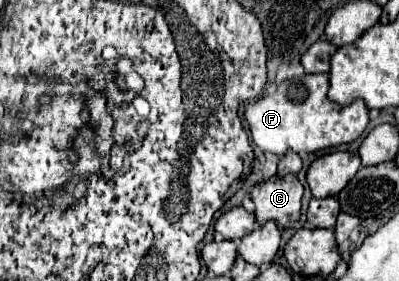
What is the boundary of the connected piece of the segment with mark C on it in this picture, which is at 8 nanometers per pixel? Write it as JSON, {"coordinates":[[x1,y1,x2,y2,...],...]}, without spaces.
{"coordinates":[[295,175,269,177,251,189,251,199,255,203,257,223,263,225,267,219,275,219,277,225,287,227,293,219,299,219,303,185]]}

